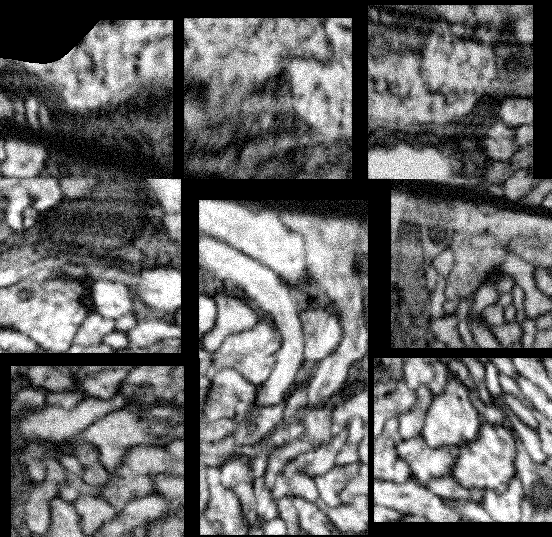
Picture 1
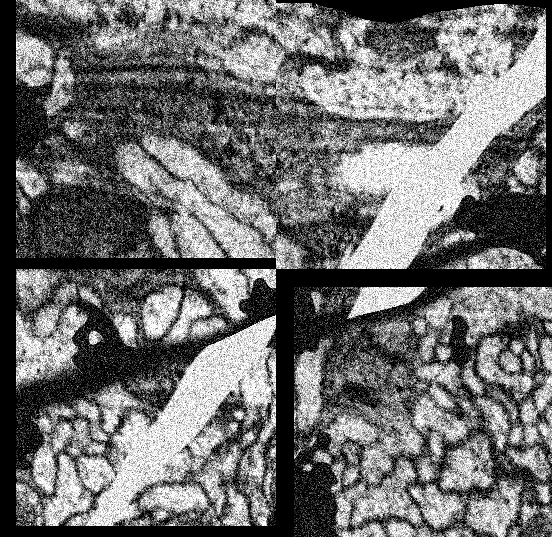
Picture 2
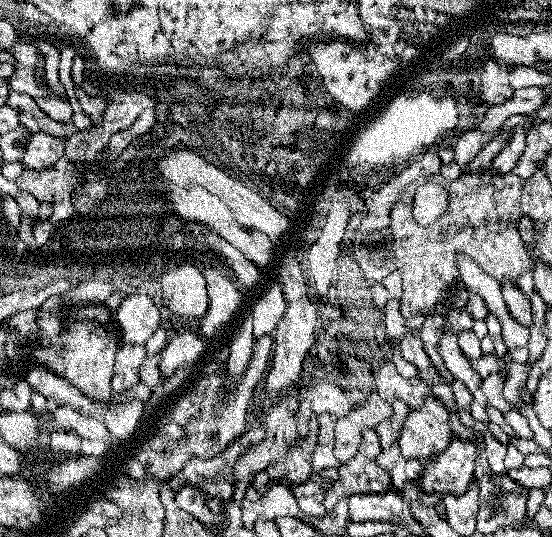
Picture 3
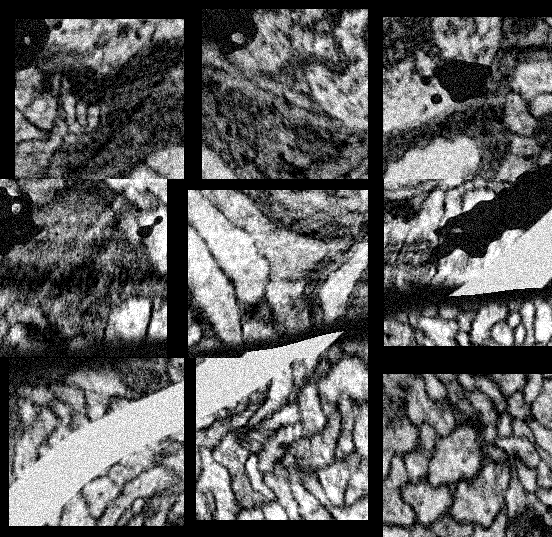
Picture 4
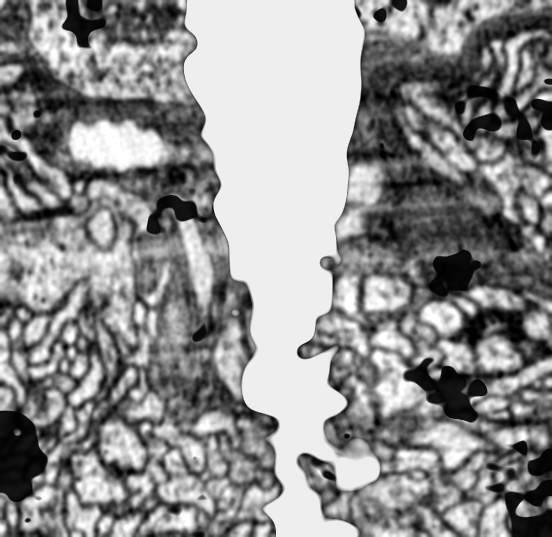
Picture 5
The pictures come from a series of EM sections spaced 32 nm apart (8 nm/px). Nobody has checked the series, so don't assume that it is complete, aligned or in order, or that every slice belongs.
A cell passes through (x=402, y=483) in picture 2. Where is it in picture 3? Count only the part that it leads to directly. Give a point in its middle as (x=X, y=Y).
(x=362, y=476)

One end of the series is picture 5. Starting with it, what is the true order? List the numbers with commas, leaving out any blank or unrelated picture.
5, 3, 1, 4, 2

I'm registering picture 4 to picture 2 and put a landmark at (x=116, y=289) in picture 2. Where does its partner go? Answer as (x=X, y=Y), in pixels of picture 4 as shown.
(x=73, y=310)

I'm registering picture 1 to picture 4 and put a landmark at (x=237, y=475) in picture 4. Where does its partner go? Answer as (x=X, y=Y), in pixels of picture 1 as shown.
(x=244, y=501)

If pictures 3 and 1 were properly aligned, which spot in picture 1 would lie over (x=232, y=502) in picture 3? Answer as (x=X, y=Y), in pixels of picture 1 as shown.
(x=266, y=480)

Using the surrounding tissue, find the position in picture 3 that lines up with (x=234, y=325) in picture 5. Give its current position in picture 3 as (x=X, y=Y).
(x=293, y=292)

